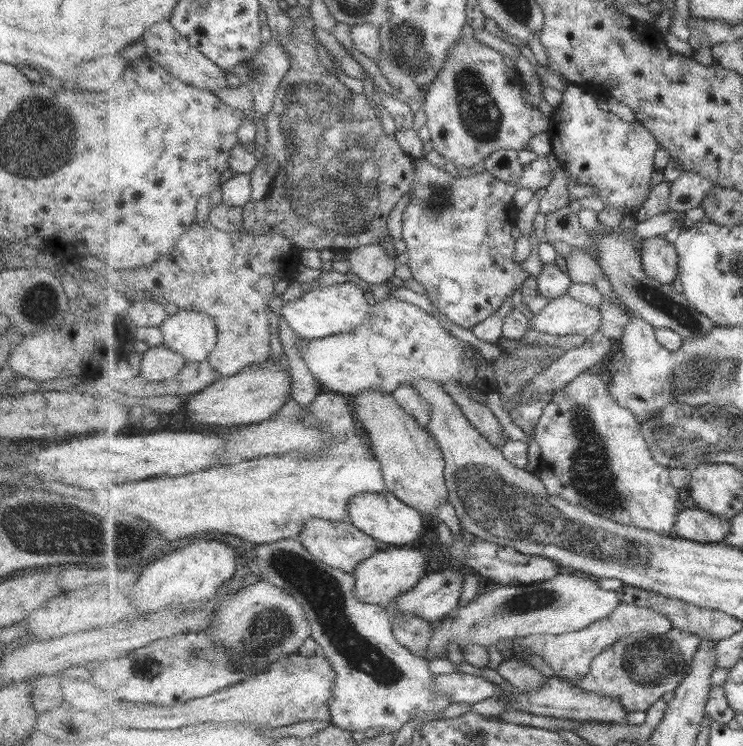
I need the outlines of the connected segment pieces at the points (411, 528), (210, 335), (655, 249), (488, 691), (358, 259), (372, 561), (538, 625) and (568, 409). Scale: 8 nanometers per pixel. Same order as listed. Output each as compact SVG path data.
M385 490L380 493L365 492L354 496L348 502L347 520L357 526L361 532L373 535L373 538L381 540L381 542L405 546L405 544L415 542L425 530L425 520L421 513L416 507L409 506L408 503L397 498L396 494Z
M178 309L160 326L163 344L181 353L188 364L207 361L218 343L216 320L203 311Z
M657 235L640 241L644 269L660 283L671 284L680 272L680 254L676 243Z
M452 674L436 676L436 691L448 694L452 702L466 702L469 705L483 702L487 698L496 698L500 694L499 686L481 676Z
M379 244L361 245L349 251L350 272L371 284L387 283L395 276L399 263Z
M395 548L389 552L376 552L371 558L361 562L357 567L353 576L356 578L356 594L361 602L377 603L386 609L396 601L396 597L409 592L412 588L416 588L418 584L425 578L427 573L427 562L432 558L427 558L421 550L416 548Z
M571 574L530 585L497 584L476 595L465 606L458 607L450 617L437 622L425 657L427 660L447 658L447 646L451 642L458 643L463 652L463 648L468 648L470 644L491 648L501 640L512 642L514 638L536 634L559 636L577 632L607 618L621 602L617 591L605 590L595 578L584 580Z
M594 370L583 372L565 388L554 393L553 400L539 420L533 439L542 451L541 469L537 474L552 495L564 498L577 506L584 506L589 512L599 514L603 518L611 518L619 524L637 526L655 534L671 536L680 512L677 510L679 489L671 482L671 468L653 459L642 431L642 424L631 410L613 401L609 385L605 384Z

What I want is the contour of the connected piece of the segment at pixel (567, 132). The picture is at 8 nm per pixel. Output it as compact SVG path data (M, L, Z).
M568 84L563 93L561 103L556 107L551 117L548 136L552 143L552 152L565 165L571 178L577 179L583 186L597 190L593 196L598 196L605 204L605 208L623 208L623 217L636 213L633 208L648 199L651 192L651 178L656 170L656 152L660 149L653 133L637 122L627 123L609 111L603 111L597 106L598 99L589 93L583 85Z

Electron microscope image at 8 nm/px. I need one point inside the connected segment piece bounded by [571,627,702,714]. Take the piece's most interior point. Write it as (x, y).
(637, 670)

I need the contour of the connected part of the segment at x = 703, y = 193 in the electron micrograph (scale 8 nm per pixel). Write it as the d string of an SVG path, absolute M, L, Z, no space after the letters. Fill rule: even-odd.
M683 172L673 182L668 198L669 208L673 212L687 212L700 206L715 185L696 172Z

